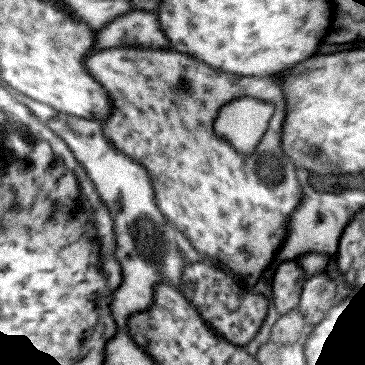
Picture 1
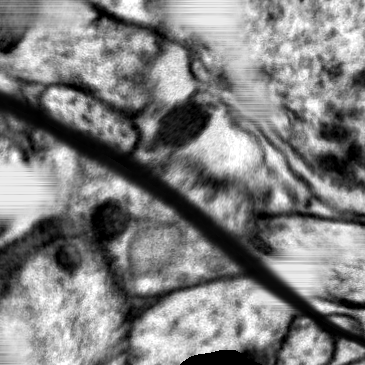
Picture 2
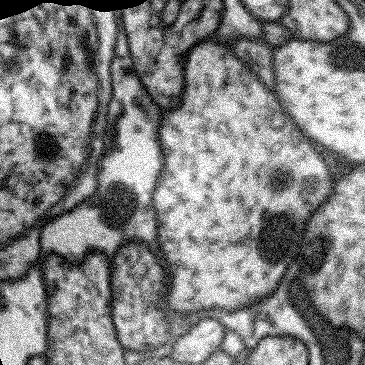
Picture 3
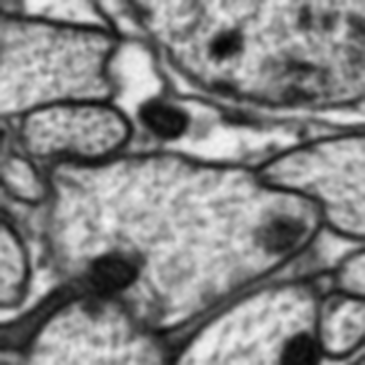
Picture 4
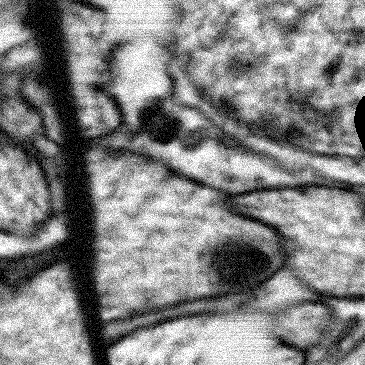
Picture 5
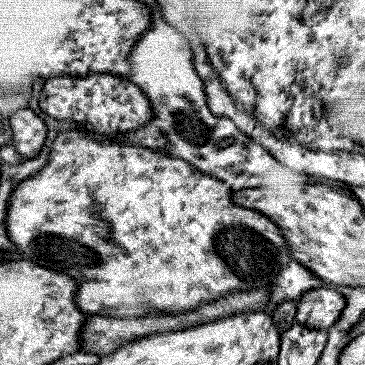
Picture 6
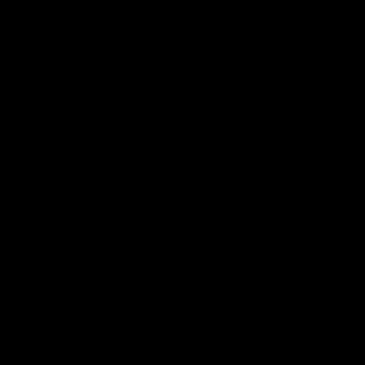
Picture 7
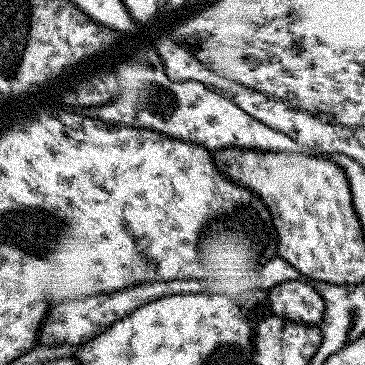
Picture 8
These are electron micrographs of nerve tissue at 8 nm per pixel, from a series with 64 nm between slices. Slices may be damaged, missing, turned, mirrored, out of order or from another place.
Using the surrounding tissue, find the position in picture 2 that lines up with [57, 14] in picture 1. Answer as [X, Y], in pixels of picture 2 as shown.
[350, 298]

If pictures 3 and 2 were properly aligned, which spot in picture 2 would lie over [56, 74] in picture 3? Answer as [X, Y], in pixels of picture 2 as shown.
[314, 110]

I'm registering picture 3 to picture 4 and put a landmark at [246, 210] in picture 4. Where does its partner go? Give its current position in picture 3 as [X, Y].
[214, 122]

